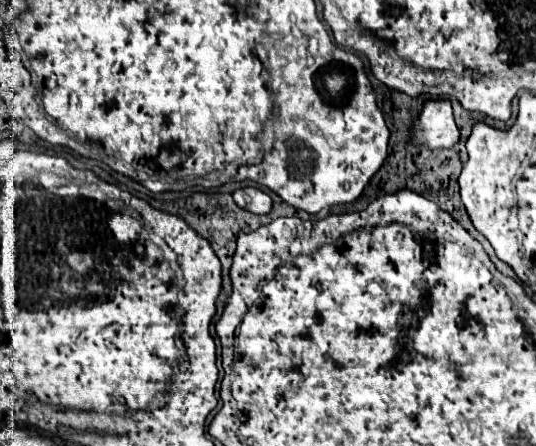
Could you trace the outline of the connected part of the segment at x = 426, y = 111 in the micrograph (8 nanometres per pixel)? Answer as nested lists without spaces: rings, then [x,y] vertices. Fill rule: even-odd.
[[[449,100],[425,102],[419,118],[413,122],[413,146],[425,146],[429,150],[451,148],[459,142],[459,128],[453,120]]]

